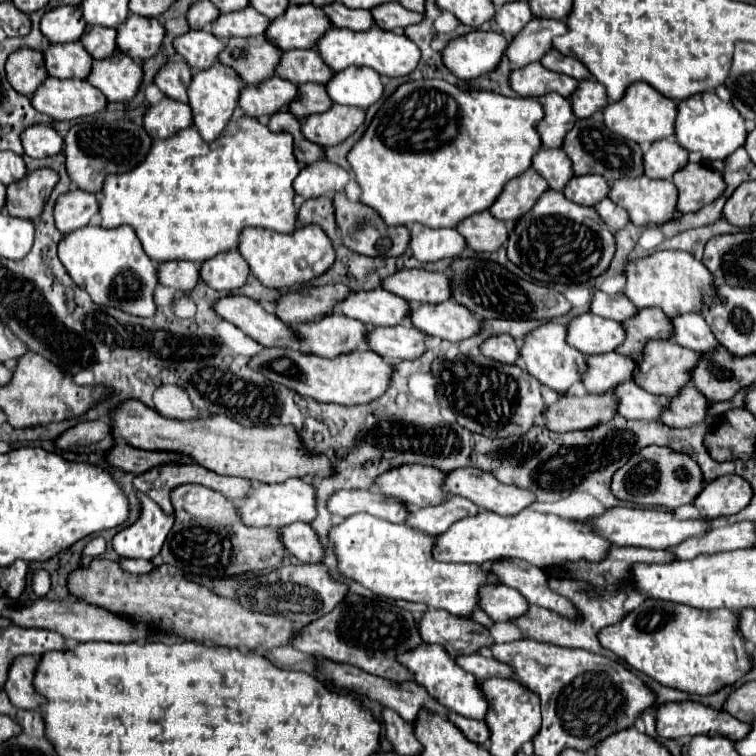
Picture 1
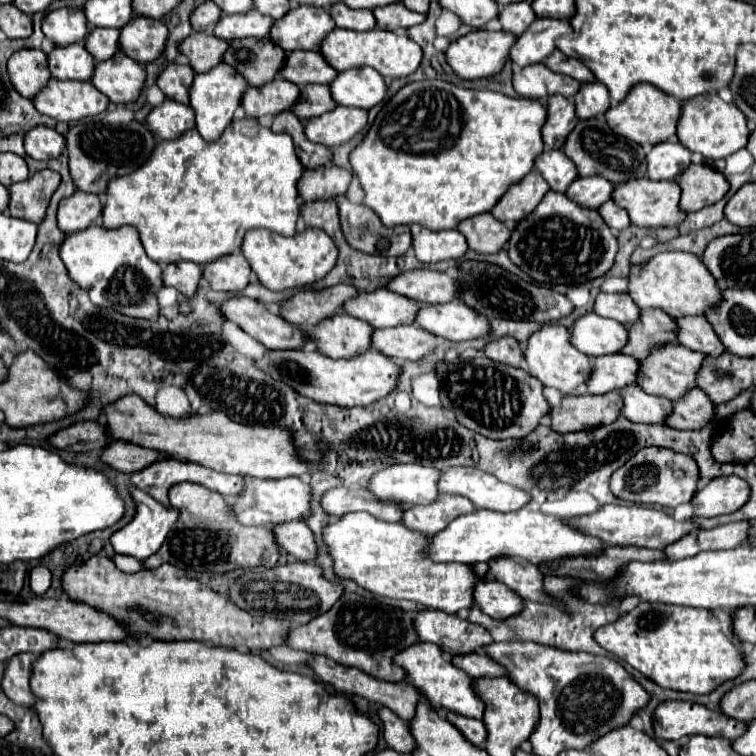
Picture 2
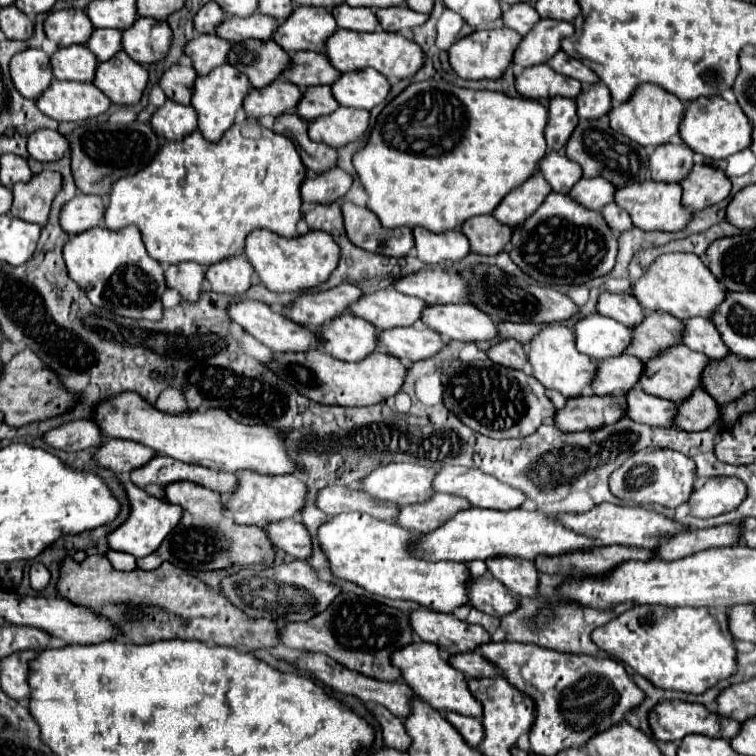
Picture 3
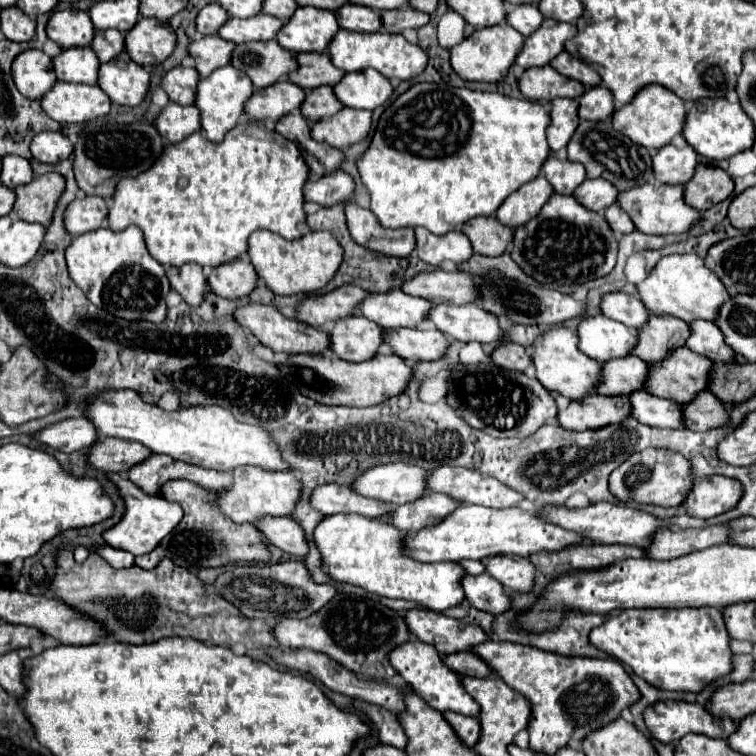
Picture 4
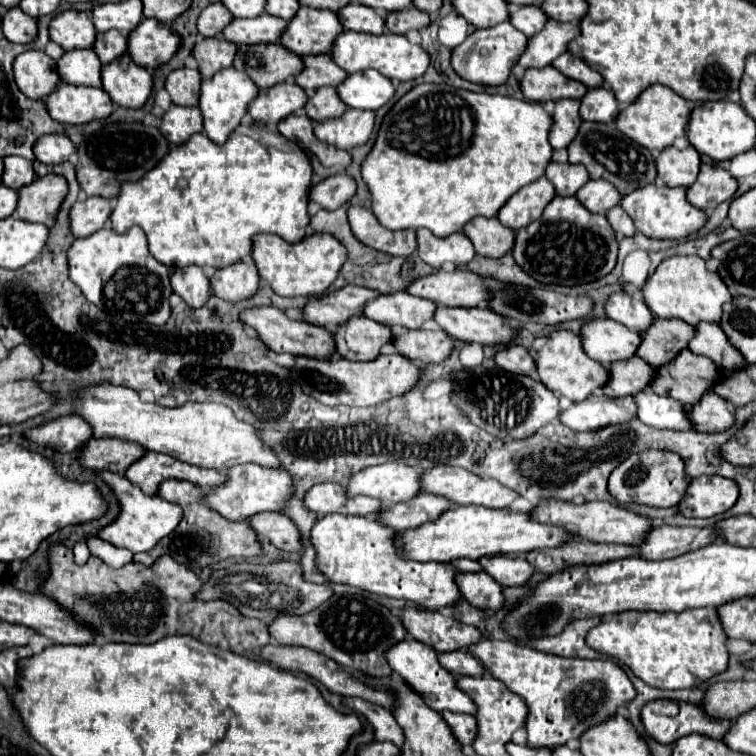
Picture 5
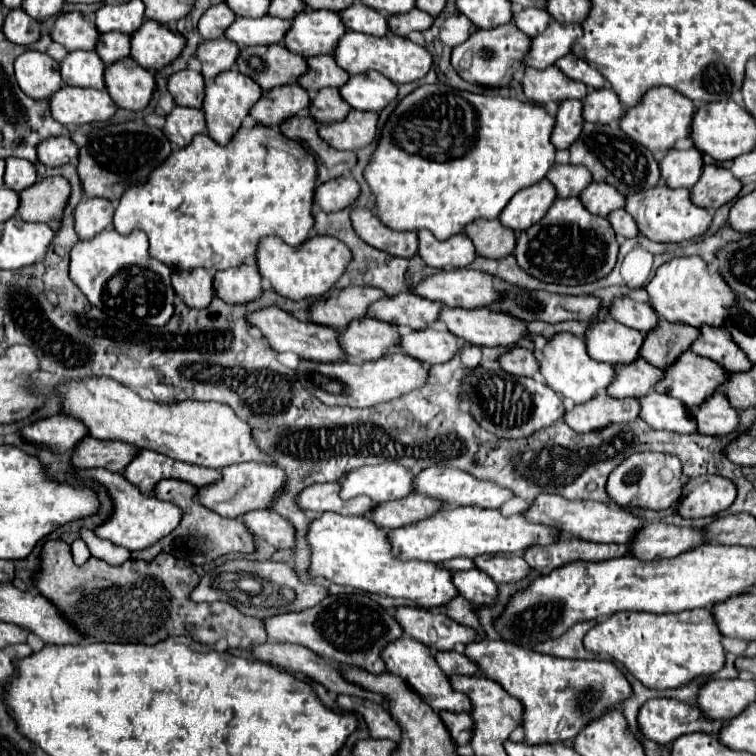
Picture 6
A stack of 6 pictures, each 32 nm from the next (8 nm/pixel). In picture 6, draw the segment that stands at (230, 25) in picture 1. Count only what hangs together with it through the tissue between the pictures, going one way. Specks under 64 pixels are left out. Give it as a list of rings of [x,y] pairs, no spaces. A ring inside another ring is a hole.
[[[266,16],[266,18],[258,18],[258,20],[238,18],[226,30],[224,36],[228,40],[236,42],[240,48],[260,46],[260,44],[270,46],[270,44],[282,44],[290,26],[292,26],[290,20],[282,20],[282,18],[274,18],[274,16]]]

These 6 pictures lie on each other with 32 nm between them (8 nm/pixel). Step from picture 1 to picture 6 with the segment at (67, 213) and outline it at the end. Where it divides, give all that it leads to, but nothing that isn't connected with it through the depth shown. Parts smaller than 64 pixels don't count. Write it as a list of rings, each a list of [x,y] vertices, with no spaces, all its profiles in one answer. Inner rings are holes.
[[[88,198],[76,206],[76,230],[82,240],[90,240],[106,228],[112,228],[114,204],[104,198]]]

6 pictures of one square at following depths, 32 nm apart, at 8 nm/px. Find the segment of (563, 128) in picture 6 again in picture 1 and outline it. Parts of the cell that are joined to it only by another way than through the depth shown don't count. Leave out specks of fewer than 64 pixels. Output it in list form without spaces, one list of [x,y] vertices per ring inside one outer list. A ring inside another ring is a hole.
[[[548,94],[544,102],[544,118],[538,124],[538,134],[542,136],[542,146],[560,148],[570,126],[574,126],[576,116],[568,98],[560,94]]]

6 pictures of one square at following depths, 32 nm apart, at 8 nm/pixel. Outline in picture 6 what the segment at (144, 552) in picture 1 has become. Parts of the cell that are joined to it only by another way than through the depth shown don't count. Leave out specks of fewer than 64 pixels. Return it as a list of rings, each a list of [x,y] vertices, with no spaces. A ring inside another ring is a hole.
[[[74,470],[78,478],[82,480],[94,480],[94,482],[100,482],[108,496],[112,498],[112,504],[114,504],[114,510],[110,514],[110,518],[106,522],[102,522],[100,526],[94,528],[94,534],[102,540],[110,540],[118,546],[124,546],[128,550],[140,550],[140,548],[146,548],[146,546],[152,546],[154,542],[158,542],[160,538],[164,538],[166,534],[170,534],[178,522],[180,522],[180,516],[182,512],[178,510],[178,506],[170,504],[170,502],[162,502],[154,496],[144,496],[140,494],[124,476],[120,474],[114,474],[114,472],[108,472],[108,470]]]

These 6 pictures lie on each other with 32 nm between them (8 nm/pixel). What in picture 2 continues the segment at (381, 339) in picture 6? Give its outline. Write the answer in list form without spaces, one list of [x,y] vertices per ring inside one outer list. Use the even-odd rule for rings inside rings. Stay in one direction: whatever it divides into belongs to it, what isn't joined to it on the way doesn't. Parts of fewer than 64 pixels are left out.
[[[344,312],[320,322],[310,332],[310,342],[330,358],[356,358],[372,348],[374,328]]]

